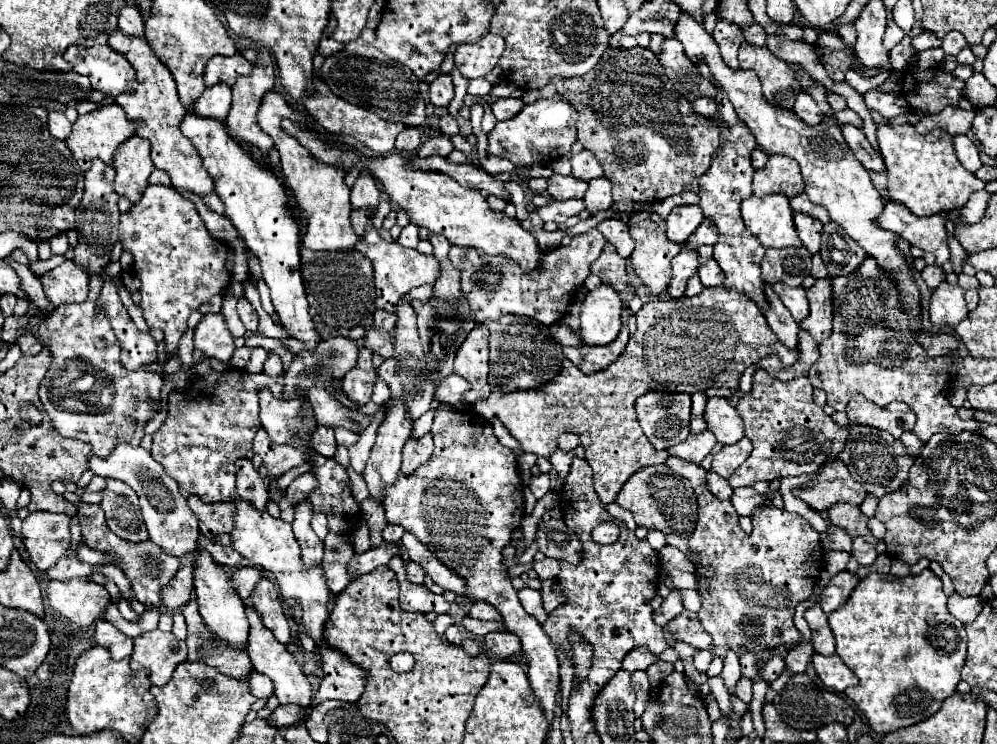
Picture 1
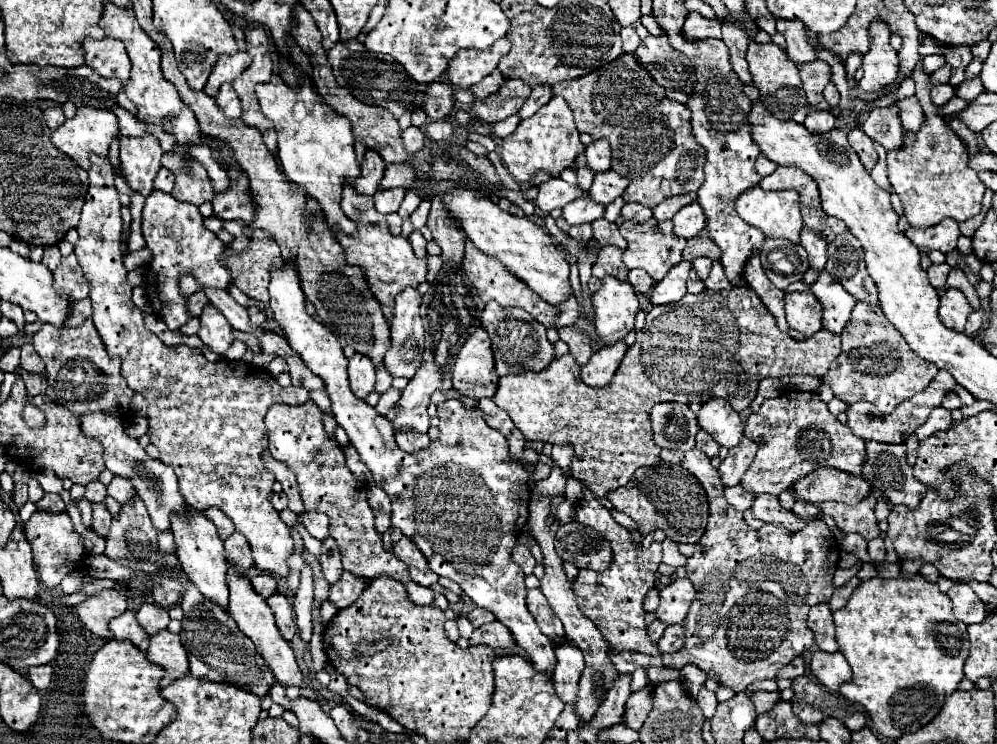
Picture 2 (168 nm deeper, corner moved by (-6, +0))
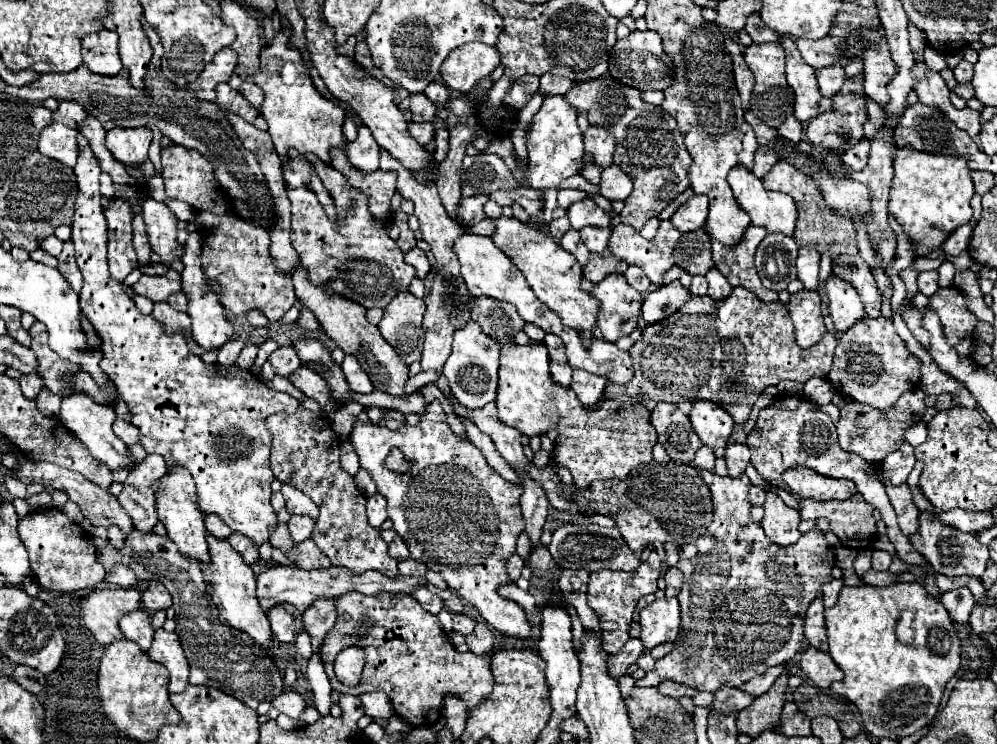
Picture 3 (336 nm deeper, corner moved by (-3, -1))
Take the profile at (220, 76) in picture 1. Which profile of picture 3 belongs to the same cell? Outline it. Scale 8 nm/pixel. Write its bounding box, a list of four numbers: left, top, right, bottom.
[190,48,238,100]

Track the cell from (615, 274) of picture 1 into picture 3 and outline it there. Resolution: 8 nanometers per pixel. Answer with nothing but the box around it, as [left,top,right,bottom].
[584,250,628,282]

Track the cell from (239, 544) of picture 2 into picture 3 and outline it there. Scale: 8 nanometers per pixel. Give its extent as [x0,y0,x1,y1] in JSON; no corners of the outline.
[228,534,258,564]

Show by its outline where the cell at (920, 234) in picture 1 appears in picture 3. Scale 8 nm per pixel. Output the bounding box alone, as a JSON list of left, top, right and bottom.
[940,224,972,256]

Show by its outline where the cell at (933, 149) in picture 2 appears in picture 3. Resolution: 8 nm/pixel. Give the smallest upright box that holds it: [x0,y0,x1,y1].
[888,146,974,256]

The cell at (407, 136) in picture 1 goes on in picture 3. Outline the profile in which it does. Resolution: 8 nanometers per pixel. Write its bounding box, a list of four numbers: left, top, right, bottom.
[408,122,434,146]

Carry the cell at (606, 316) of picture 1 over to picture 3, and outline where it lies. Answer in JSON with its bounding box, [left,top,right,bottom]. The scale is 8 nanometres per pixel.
[592,274,642,342]

